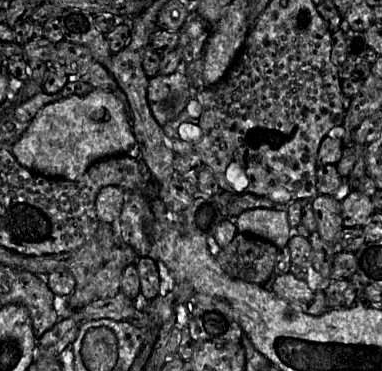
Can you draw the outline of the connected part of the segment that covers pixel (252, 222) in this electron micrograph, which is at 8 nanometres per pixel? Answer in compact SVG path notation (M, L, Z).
M254 208L243 211L234 222L238 232L249 232L273 242L277 247L286 246L293 235L287 211L275 208Z

